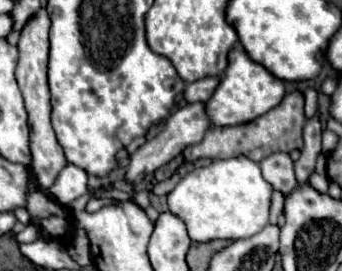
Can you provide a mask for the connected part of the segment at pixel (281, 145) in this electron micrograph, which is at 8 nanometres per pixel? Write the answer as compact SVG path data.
M289 91L285 95L285 99L273 107L271 111L267 111L265 115L257 117L255 121L247 121L241 125L233 125L233 127L211 127L205 133L205 139L201 141L201 145L191 145L187 147L187 155L189 159L185 159L187 163L195 161L195 159L229 159L235 155L245 155L253 161L261 161L263 157L277 153L277 151L285 151L291 153L293 149L301 149L303 147L303 137L301 137L301 129L305 125L305 115L303 115L303 95L299 91Z

